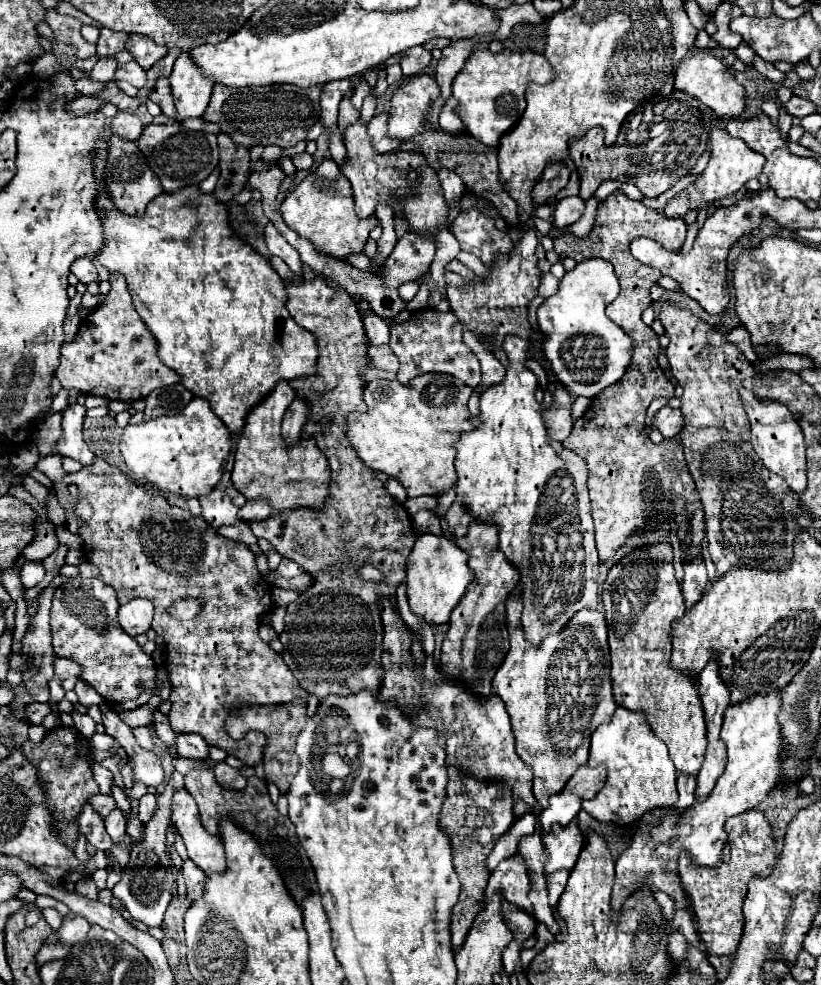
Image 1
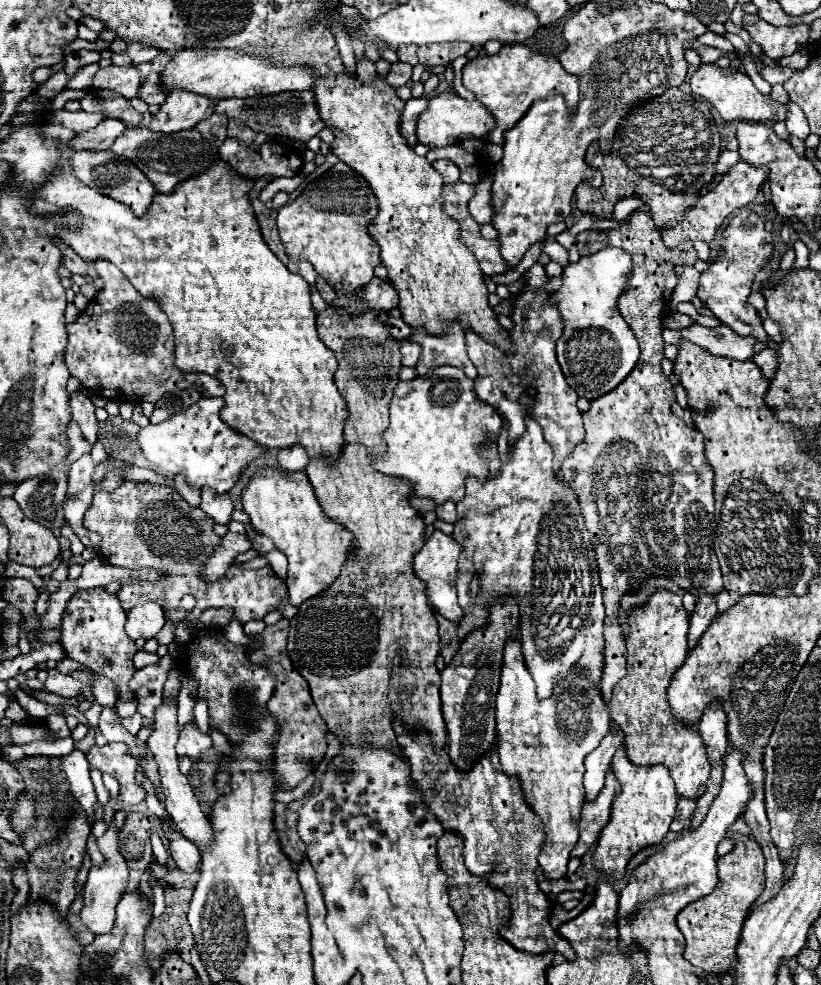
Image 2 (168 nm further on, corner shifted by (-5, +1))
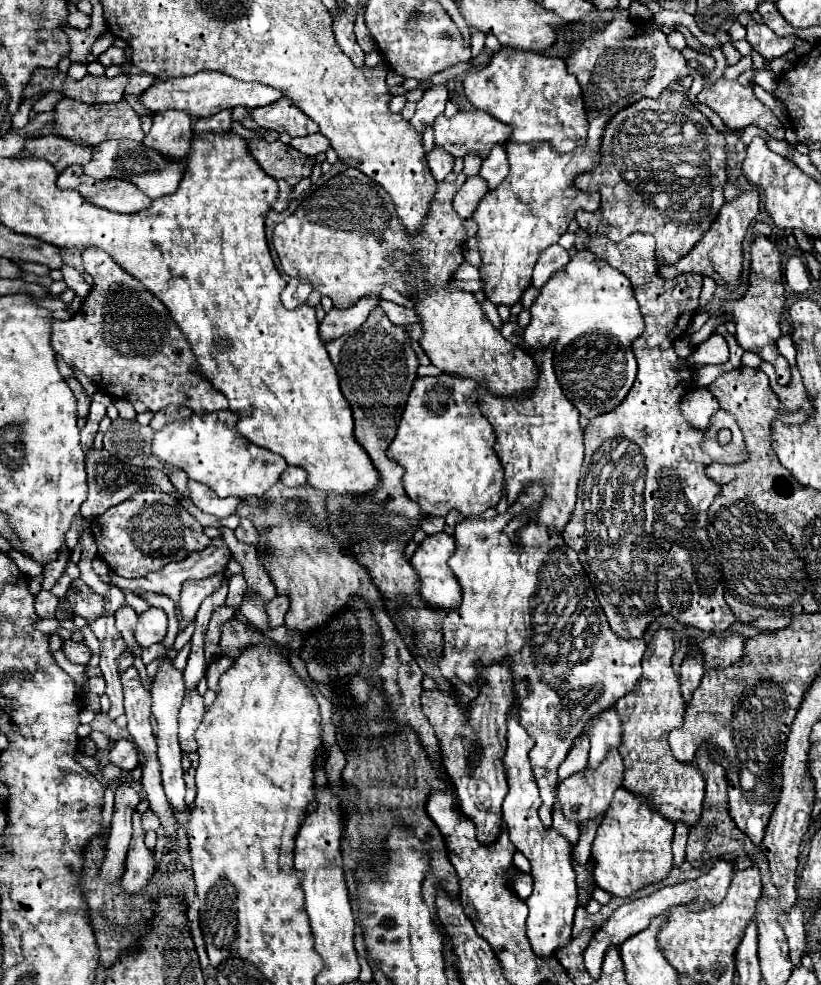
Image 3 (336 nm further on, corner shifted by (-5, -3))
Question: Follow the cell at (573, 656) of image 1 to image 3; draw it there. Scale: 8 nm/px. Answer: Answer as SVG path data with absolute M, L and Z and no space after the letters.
M515 696L515 702L507 712L507 750L503 756L503 764L507 772L509 794L503 800L503 820L511 828L511 842L515 844L515 848L521 850L525 858L531 862L531 876L533 876L535 888L533 888L533 894L525 900L529 906L527 938L535 954L551 956L557 948L561 948L563 944L571 940L573 914L577 908L577 882L575 882L575 870L571 862L569 840L563 834L559 834L553 826L545 828L537 814L541 806L541 798L539 798L539 788L537 788L533 768L529 762L531 748L533 748L533 738L519 724L519 704Z

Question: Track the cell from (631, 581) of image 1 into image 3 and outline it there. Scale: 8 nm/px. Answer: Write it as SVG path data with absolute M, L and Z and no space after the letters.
M659 628L643 654L643 676L639 678L633 692L615 702L615 710L623 728L619 754L623 756L625 764L623 784L627 790L653 800L669 820L683 820L685 824L693 826L703 808L703 772L695 762L679 762L667 744L667 734L675 728L675 724L681 724L685 710L685 702L679 690L679 676L675 674L671 662L675 648L675 630Z

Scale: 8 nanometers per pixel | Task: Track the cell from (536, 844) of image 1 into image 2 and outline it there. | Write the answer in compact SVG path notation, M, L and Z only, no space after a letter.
M395 720L393 730L397 734L399 748L411 764L411 778L419 784L423 796L427 796L427 806L443 824L445 830L455 832L463 840L463 858L465 866L473 876L493 878L489 880L491 888L503 890L509 898L509 922L499 934L517 950L531 954L557 952L565 956L567 962L575 960L575 952L567 940L561 940L559 934L549 924L549 898L537 888L535 868L537 856L543 848L543 828L533 810L525 804L521 786L517 778L509 778L499 764L497 748L485 754L469 772L457 770L449 760L447 748L433 752L431 736L425 732L405 732L403 724Z

